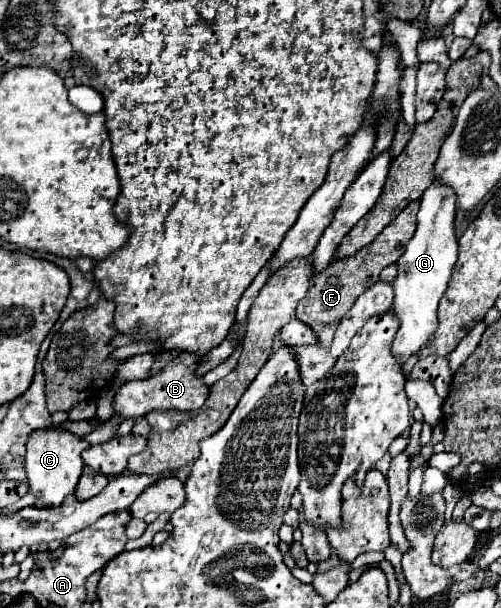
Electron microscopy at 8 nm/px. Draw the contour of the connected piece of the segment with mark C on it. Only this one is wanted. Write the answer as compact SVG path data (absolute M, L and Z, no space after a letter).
M38 429L30 435L30 441L26 443L26 475L28 475L28 493L36 497L36 507L58 507L62 501L74 493L76 483L82 475L84 463L80 453L88 447L86 441L80 437L74 437L68 431L60 429Z

